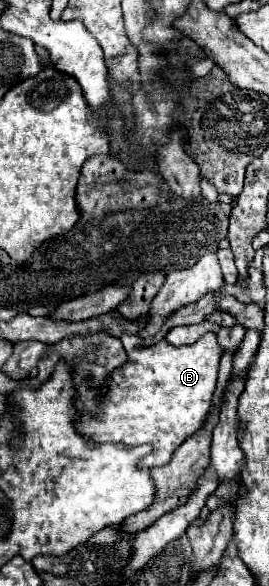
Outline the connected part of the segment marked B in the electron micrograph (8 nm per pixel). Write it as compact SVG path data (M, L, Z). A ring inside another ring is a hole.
M123 333L121 343L127 351L127 361L105 381L105 399L109 403L97 415L81 415L75 429L91 441L119 441L127 447L149 443L153 451L139 461L139 467L159 467L169 463L179 443L203 427L217 385L221 359L217 337L207 333L189 347L171 347L165 339L141 347L137 335Z

